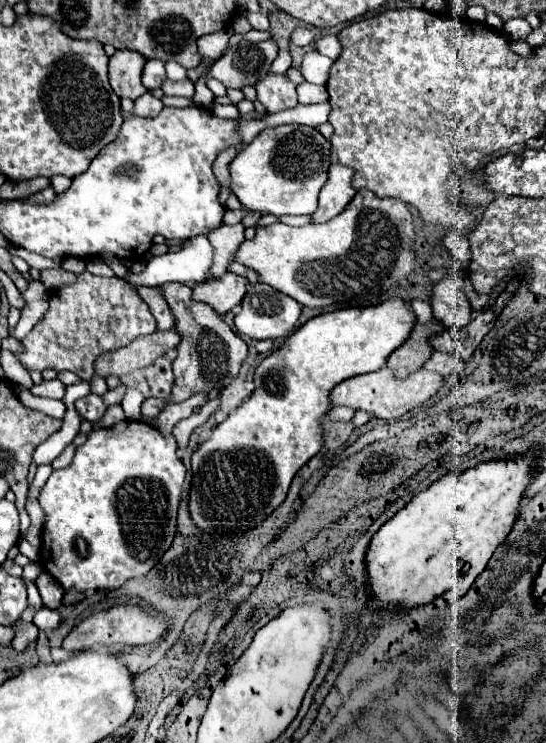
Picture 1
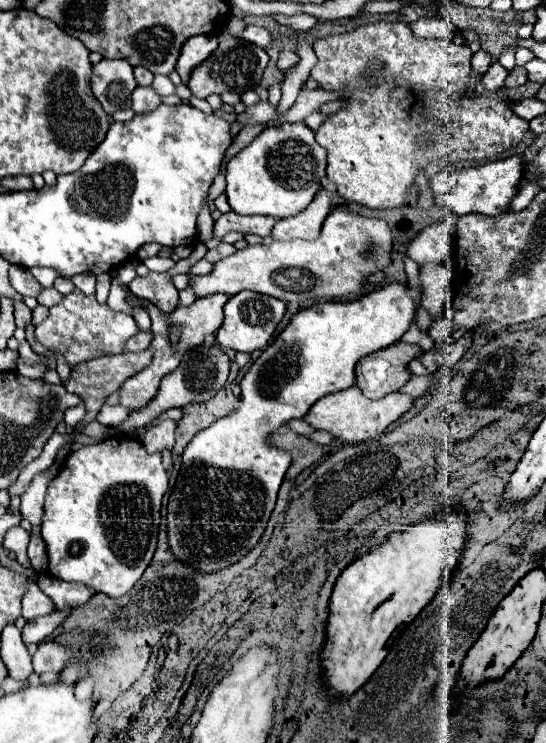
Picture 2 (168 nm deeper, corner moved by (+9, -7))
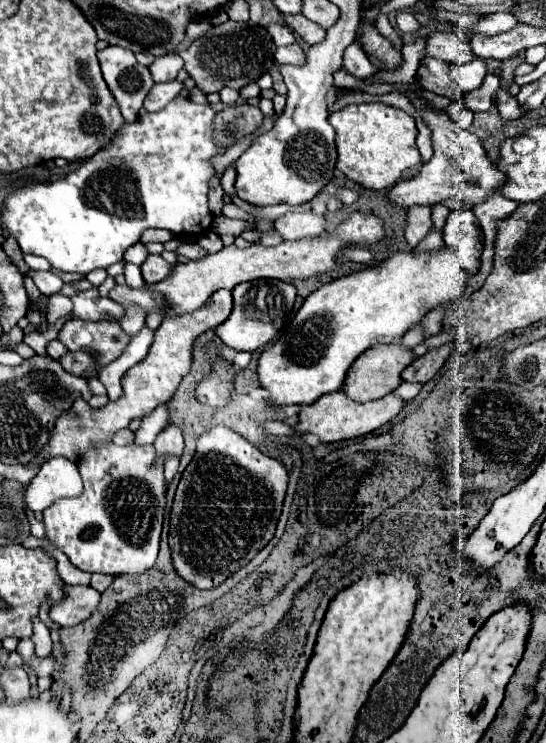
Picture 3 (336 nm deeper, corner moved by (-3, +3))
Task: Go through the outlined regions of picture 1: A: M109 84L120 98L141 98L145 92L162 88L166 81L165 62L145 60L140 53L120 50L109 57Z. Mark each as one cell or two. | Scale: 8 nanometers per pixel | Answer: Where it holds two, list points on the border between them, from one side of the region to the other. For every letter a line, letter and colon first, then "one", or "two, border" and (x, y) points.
A: two, border (146, 60), (141, 71), (141, 82), (148, 89)

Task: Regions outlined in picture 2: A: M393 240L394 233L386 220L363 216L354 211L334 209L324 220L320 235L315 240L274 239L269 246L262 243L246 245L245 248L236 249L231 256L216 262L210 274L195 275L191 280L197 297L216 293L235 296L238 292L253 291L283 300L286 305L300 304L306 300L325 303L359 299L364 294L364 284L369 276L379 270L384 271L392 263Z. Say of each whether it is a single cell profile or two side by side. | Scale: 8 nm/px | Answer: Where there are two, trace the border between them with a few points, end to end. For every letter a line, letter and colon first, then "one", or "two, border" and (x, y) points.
A: one

